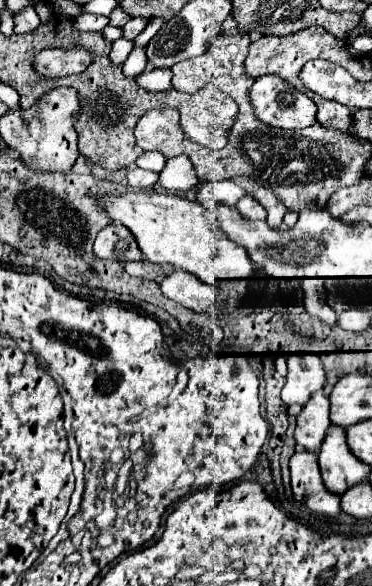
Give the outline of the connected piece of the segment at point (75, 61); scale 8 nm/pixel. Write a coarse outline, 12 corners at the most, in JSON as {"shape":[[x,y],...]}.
{"shape":[[84,46],[44,48],[32,68],[42,78],[80,74],[94,52]]}

